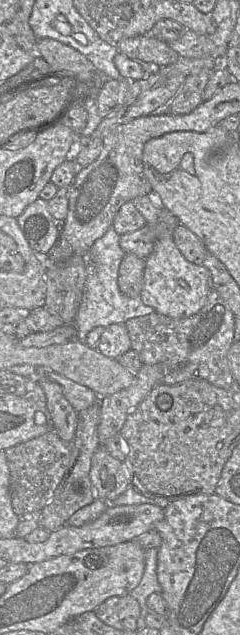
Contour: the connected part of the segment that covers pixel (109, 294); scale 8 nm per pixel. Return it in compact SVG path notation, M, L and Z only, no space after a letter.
M111 226L106 233L91 246L86 254L87 276L80 307L74 320L77 330L77 340L85 342L87 334L95 327L107 327L111 324L125 324L131 318L145 316L155 310L142 302L139 296L128 297L118 286L119 267L125 256L120 246L120 235Z

